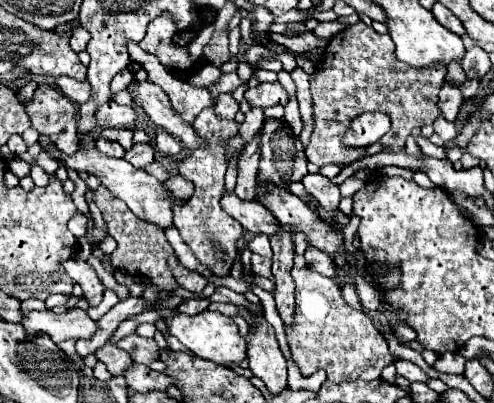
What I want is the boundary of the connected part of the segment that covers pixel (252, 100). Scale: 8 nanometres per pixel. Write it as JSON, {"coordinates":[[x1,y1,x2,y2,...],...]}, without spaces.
{"coordinates":[[260,83,254,89,248,89,244,93,244,99,250,103,250,107,260,107,266,109,270,105,286,105,288,103,288,93,282,89,282,85,276,83]]}

